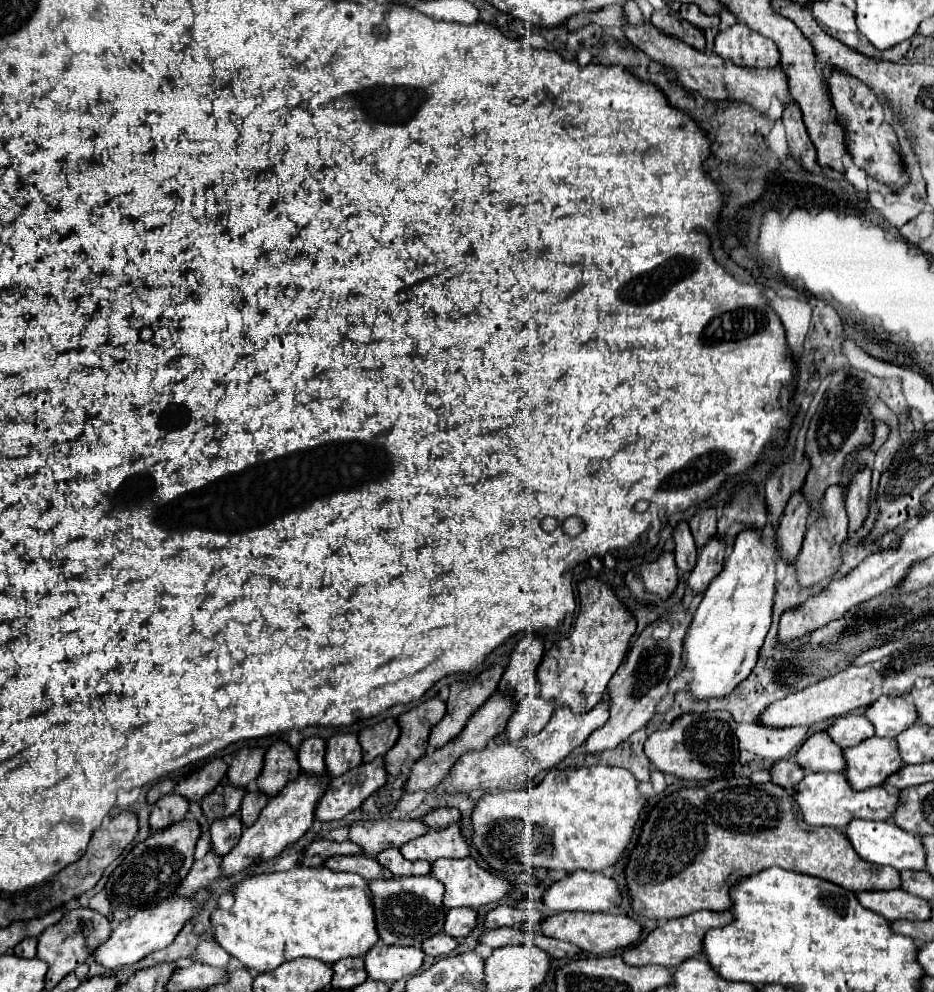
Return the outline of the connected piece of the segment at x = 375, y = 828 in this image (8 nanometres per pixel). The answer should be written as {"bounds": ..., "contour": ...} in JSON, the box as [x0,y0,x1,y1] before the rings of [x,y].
{"bounds":[349,821,429,855],"contour":[[[357,821],[349,829],[349,839],[361,843],[365,855],[377,855],[389,847],[401,849],[405,843],[427,831],[429,827],[423,821]]]}

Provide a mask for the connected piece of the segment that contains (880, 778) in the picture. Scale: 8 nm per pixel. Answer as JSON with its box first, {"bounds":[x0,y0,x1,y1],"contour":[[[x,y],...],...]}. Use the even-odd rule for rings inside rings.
{"bounds":[845,737,905,789],"contour":[[[871,737],[857,747],[845,749],[847,769],[845,775],[853,789],[881,787],[885,779],[897,773],[905,763],[899,755],[895,739]]]}

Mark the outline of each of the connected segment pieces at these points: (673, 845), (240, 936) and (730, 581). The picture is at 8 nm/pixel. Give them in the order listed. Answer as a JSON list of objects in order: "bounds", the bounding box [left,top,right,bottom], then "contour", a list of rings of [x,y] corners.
[{"bounds":[625,779,901,921],"contour":[[[719,779],[707,785],[681,789],[665,799],[661,799],[649,813],[639,843],[631,853],[629,865],[625,869],[627,885],[631,891],[631,907],[635,913],[649,919],[667,921],[685,917],[689,913],[707,911],[727,911],[731,909],[731,887],[745,877],[751,877],[769,867],[783,867],[787,871],[805,873],[813,877],[823,877],[841,885],[853,893],[877,891],[877,889],[897,889],[901,887],[899,871],[893,867],[873,865],[863,861],[851,847],[847,835],[833,827],[811,827],[803,821],[801,811],[793,795],[775,783],[753,783],[751,779]]]},{"bounds":[211,867,379,973],"contour":[[[295,867],[269,875],[261,873],[239,883],[233,895],[233,907],[227,911],[217,909],[211,917],[215,939],[231,957],[259,973],[273,971],[281,963],[297,957],[315,957],[333,965],[345,957],[363,957],[379,941],[369,883],[357,873],[335,873],[327,867]]]},{"bounds":[683,529,779,701],"contour":[[[747,529],[739,533],[735,539],[735,545],[731,549],[731,555],[727,557],[727,563],[719,577],[711,583],[711,587],[705,591],[701,605],[695,611],[695,617],[687,629],[685,641],[683,641],[683,665],[693,675],[687,683],[687,691],[697,701],[705,699],[721,699],[735,691],[739,683],[743,683],[749,673],[753,671],[757,663],[759,649],[763,645],[763,639],[771,625],[771,609],[773,609],[773,597],[775,597],[775,565],[779,561],[777,543],[771,539],[769,545],[765,545],[763,531]]]}]

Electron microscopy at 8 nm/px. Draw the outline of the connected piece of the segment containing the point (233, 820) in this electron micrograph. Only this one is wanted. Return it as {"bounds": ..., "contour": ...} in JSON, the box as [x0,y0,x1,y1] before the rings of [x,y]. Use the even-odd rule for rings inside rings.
{"bounds":[211,815,243,855],"contour":[[[231,815],[227,819],[217,819],[211,823],[211,851],[215,855],[225,855],[227,851],[231,851],[231,847],[235,847],[235,843],[239,841],[243,831],[243,825],[239,823],[237,815]]]}

